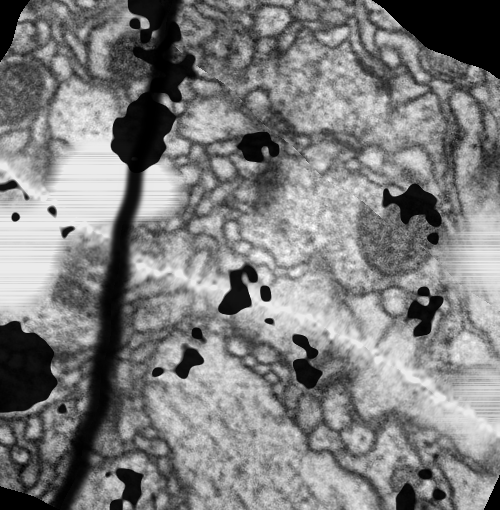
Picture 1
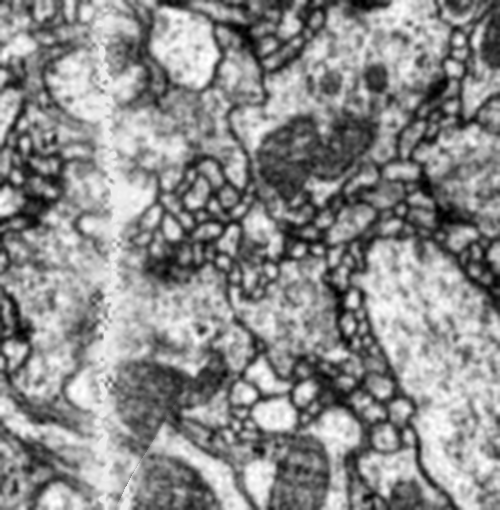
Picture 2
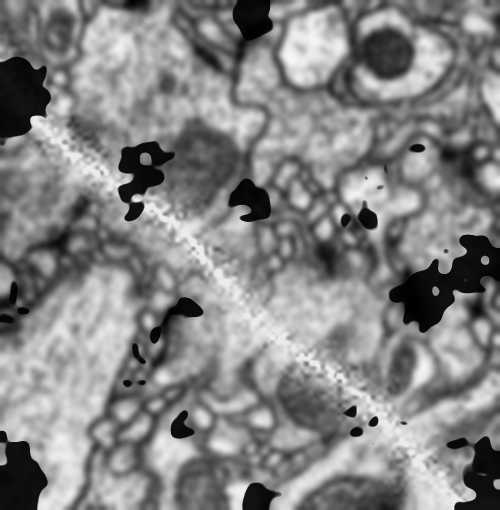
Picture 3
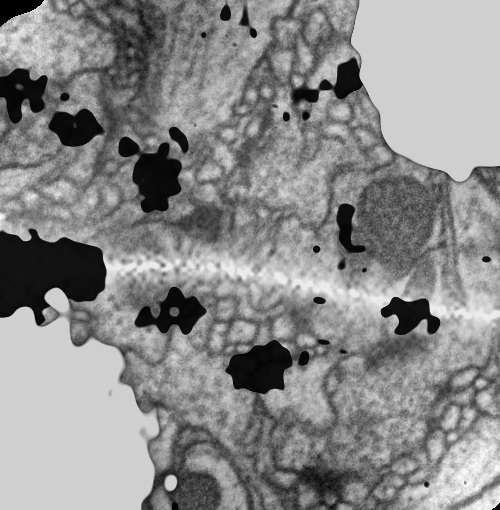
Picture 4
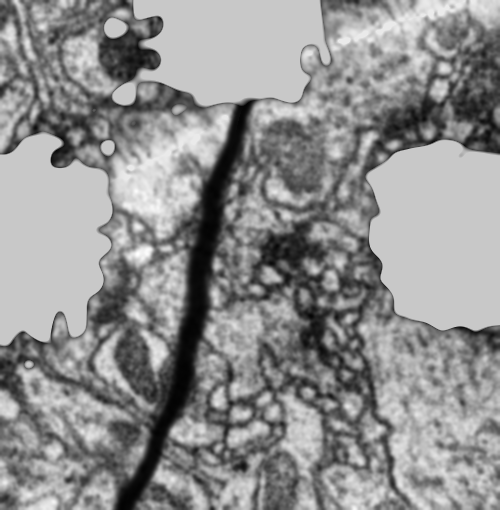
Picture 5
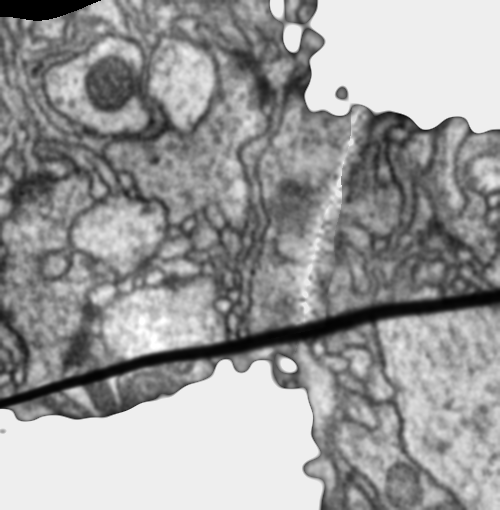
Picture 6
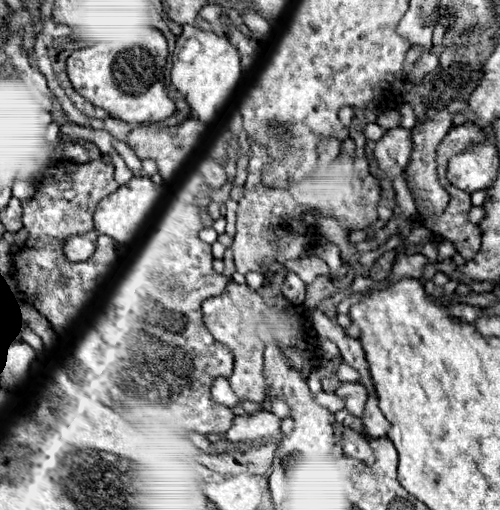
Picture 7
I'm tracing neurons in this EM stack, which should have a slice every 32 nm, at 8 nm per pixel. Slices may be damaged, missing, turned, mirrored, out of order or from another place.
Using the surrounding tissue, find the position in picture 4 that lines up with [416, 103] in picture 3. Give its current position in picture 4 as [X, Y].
[250, 482]

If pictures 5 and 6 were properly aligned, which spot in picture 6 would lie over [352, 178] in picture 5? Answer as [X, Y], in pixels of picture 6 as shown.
[365, 168]

